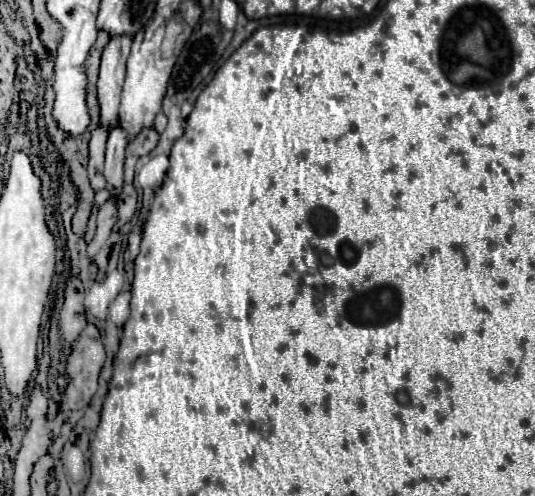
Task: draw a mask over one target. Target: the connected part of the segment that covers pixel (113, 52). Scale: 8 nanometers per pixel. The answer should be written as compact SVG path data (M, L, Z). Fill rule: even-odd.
M115 36L103 50L99 70L99 102L101 102L101 124L109 132L117 126L119 94L125 82L125 64L129 58L131 38Z

